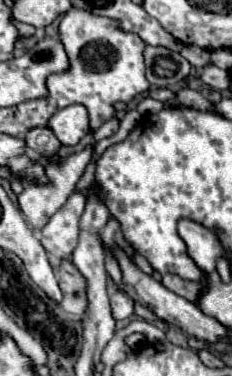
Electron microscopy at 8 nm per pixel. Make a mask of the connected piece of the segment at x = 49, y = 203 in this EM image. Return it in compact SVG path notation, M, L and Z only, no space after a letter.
M86 146L82 152L70 154L68 158L60 158L54 164L46 164L46 176L48 176L48 184L26 184L24 192L18 196L18 204L20 204L20 212L22 216L34 226L34 228L42 228L46 226L46 222L50 220L52 214L56 214L68 200L68 196L74 192L76 182L80 180L80 176L84 174L90 158L94 154L94 146Z

